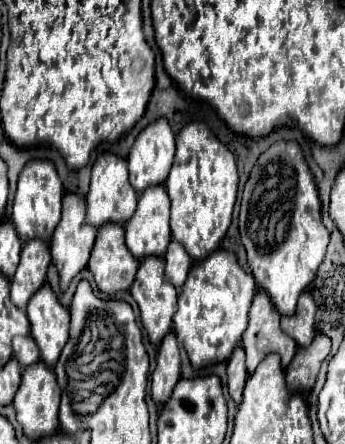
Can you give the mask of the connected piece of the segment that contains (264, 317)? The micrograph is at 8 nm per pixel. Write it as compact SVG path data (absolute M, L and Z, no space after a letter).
M257 290L251 312L249 326L243 332L243 348L247 352L247 370L253 372L257 364L271 352L281 356L283 368L289 366L297 344L279 328L279 312L275 310L269 294Z

